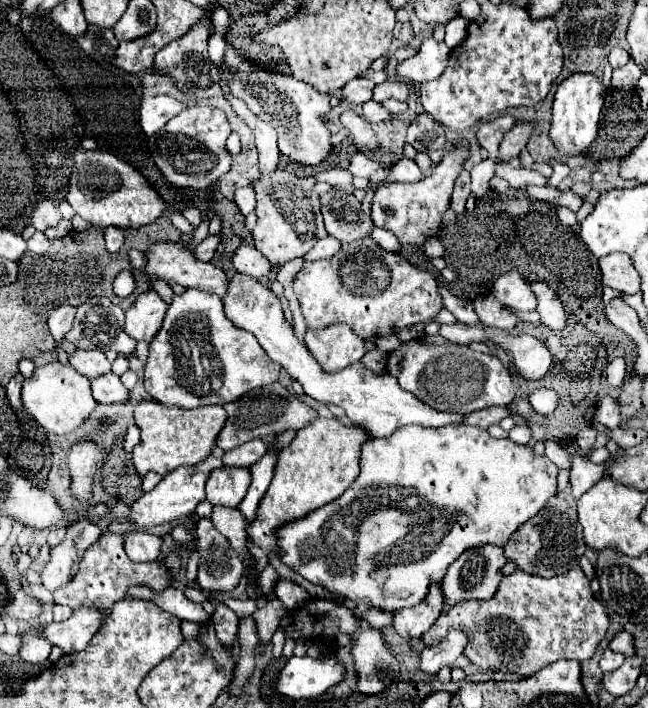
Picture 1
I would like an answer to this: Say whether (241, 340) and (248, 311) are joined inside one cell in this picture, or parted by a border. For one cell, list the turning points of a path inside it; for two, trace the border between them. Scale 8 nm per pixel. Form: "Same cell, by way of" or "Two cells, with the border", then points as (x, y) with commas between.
Two cells, with the border (223, 298), (226, 317), (236, 327), (254, 334), (254, 337), (262, 345), (263, 350), (270, 356), (270, 359), (273, 359), (283, 368)

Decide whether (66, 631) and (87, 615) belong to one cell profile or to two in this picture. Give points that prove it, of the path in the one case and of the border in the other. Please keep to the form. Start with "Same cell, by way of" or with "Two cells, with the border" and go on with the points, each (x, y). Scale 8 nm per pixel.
Same cell, by way of (76, 625)

